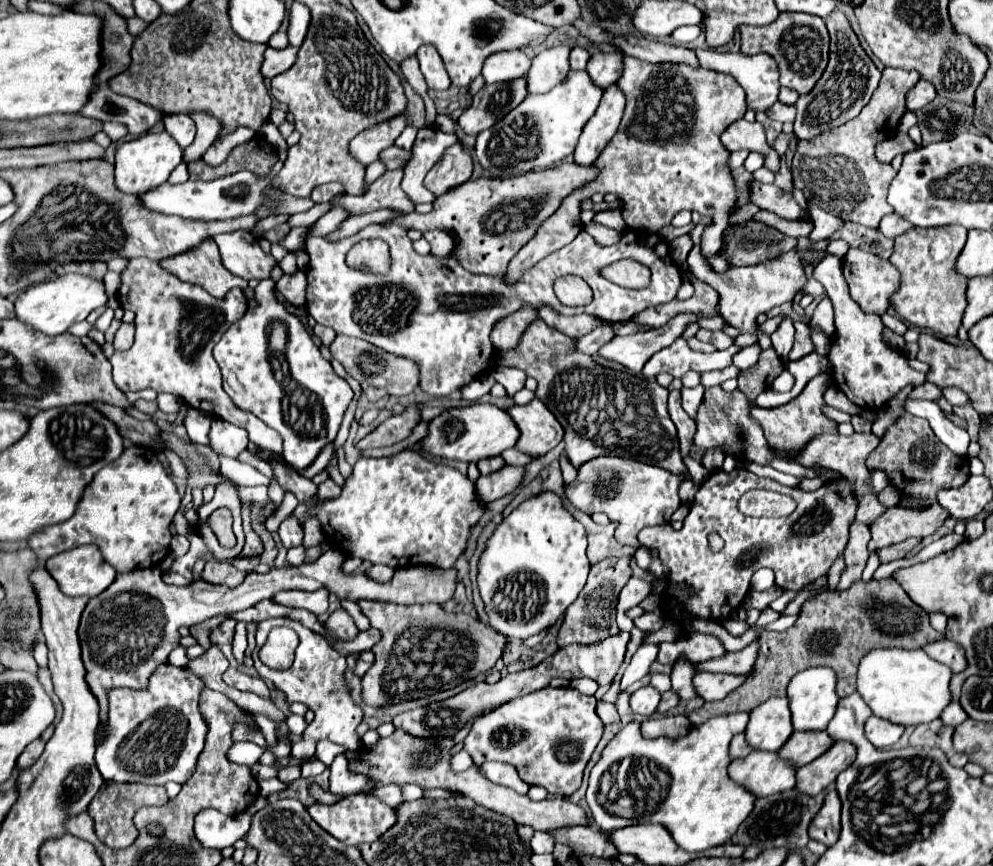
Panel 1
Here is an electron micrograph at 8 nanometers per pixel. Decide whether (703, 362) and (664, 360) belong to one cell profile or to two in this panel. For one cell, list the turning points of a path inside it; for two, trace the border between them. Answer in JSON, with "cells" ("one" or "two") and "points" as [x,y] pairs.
{"cells":"one","points":[[684,355]]}

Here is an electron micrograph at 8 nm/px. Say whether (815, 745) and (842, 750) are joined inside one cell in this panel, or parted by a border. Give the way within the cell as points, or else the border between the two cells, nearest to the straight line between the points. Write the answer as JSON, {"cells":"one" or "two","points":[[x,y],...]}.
{"cells":"two","points":[[798,768],[804,767],[807,763],[811,763],[812,760],[823,755],[836,742]]}

